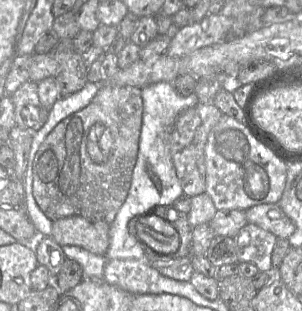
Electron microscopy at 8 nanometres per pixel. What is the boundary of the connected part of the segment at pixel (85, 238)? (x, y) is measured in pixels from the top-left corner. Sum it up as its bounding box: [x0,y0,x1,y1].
[52,216,110,255]

